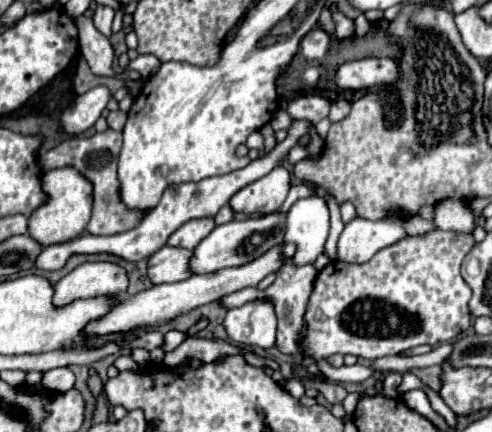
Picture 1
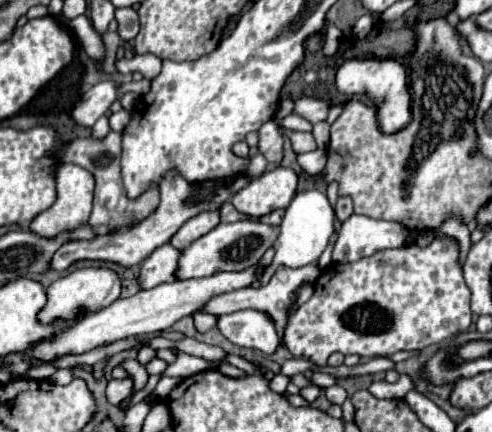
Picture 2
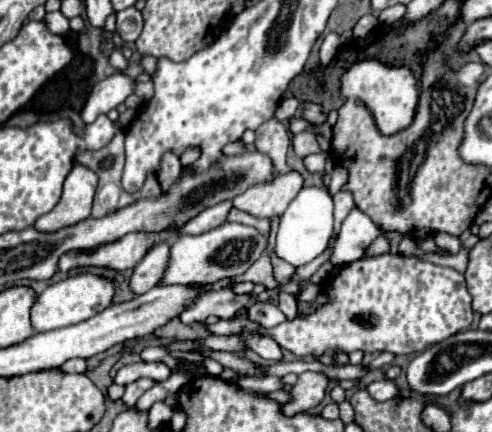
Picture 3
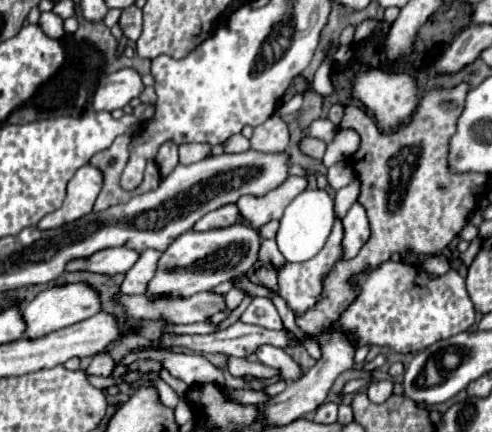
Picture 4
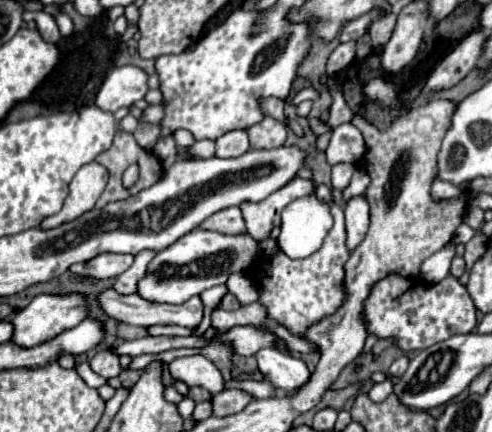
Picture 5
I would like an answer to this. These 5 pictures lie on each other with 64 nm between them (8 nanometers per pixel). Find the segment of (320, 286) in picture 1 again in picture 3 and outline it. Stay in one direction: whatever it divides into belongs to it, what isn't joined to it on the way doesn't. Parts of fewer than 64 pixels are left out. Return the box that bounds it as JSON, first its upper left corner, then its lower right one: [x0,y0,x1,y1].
[270,254,472,356]

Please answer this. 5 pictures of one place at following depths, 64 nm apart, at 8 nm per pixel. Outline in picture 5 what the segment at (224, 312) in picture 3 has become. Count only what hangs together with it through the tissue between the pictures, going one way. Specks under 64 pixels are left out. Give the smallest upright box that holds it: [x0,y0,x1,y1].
[100,288,202,328]

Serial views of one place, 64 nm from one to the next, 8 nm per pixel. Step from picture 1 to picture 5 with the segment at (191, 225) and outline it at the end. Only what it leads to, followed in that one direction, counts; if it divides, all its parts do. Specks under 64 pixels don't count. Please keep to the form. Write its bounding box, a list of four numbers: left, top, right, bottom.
[200,208,246,234]

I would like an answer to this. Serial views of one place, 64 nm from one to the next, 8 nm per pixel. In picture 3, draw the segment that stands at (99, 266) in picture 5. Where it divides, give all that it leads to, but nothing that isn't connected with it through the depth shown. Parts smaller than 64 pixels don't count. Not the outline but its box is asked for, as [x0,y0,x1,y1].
[58,236,162,272]

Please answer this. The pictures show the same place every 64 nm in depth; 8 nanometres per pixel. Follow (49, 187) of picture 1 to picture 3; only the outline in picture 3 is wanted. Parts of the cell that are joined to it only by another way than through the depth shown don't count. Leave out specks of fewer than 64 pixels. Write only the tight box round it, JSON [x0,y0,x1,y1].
[34,166,98,232]

